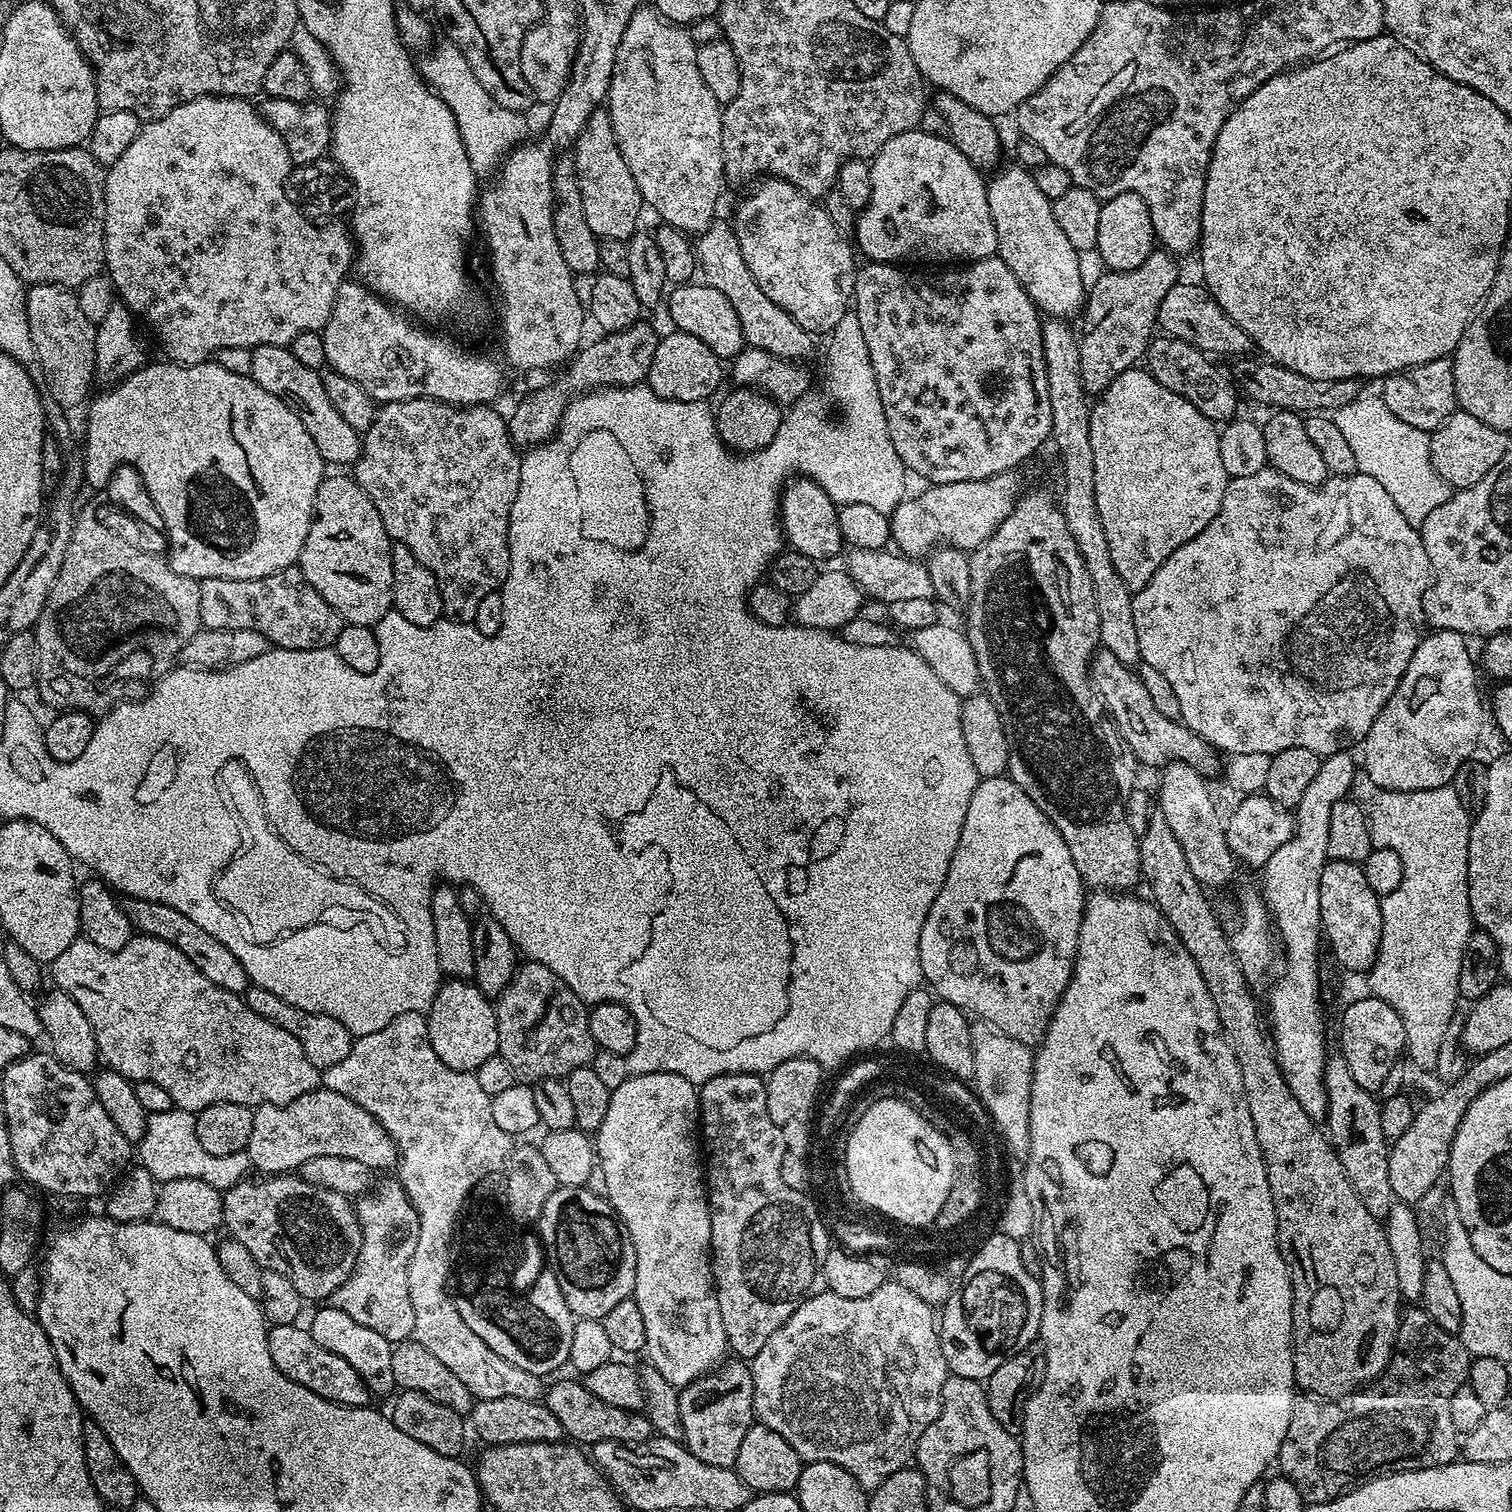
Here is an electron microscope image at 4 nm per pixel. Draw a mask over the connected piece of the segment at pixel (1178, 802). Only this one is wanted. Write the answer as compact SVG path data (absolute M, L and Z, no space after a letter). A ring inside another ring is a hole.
M1170 764L1163 769L1164 777L1160 780L1160 804L1158 810L1166 818L1178 846L1186 854L1194 878L1205 889L1220 888L1232 880L1232 874L1238 869L1238 861L1226 846L1226 834L1222 816L1216 813L1216 804L1212 801L1212 792L1203 775L1185 764Z

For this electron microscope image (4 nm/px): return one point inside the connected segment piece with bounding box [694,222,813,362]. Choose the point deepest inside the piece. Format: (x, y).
(765, 326)

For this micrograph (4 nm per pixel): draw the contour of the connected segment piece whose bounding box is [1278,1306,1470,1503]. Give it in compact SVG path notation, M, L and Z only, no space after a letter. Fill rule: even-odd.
M1405 1307L1392 1360L1382 1375L1359 1390L1349 1391L1339 1402L1332 1398L1297 1395L1292 1403L1286 1438L1282 1438L1279 1475L1294 1482L1294 1486L1298 1486L1298 1494L1302 1494L1307 1503L1326 1503L1350 1494L1379 1476L1417 1472L1453 1463L1458 1456L1458 1433L1450 1422L1450 1398L1454 1398L1459 1388L1465 1387L1469 1363L1470 1354L1459 1335L1442 1330L1442 1326L1438 1326L1423 1307Z

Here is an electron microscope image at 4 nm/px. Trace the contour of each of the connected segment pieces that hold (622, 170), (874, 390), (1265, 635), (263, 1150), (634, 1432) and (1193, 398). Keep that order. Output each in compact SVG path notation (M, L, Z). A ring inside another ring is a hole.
M607 111L590 114L586 126L574 141L576 177L582 190L582 206L586 209L586 223L600 240L627 241L637 231L642 201L640 191L620 153L612 120Z
M849 310L846 314L842 314L842 318L838 318L838 326L832 328L830 339L832 339L832 345L828 348L828 376L832 379L832 385L829 386L828 392L836 399L836 404L840 407L840 421L831 420L824 413L823 406L816 400L808 400L809 398L797 400L795 404L787 409L779 430L774 434L773 440L765 446L768 452L768 460L772 460L772 468L780 468L780 464L784 464L784 476L786 478L792 478L799 474L801 477L814 481L818 486L822 486L822 490L826 490L826 494L837 506L863 502L865 506L874 506L874 510L891 513L892 509L897 508L900 501L905 499L904 476L906 477L906 469L890 442L890 434L886 428L886 414L882 410L882 394L878 394L878 382L874 378L874 366L870 362L870 350L866 346L866 338L862 338L862 326L858 323L858 314L856 311Z
M1266 466L1262 470L1258 470L1258 474L1246 474L1246 478L1229 479L1226 494L1222 498L1222 506L1216 517L1210 522L1210 526L1206 526L1206 530L1202 530L1202 534L1198 534L1190 542L1178 546L1178 550L1174 550L1174 554L1170 554L1170 558L1166 558L1166 562L1162 562L1162 566L1158 566L1154 578L1150 578L1150 582L1145 588L1132 596L1132 617L1134 618L1134 626L1138 630L1138 646L1143 663L1154 666L1154 670L1161 672L1170 682L1174 694L1178 694L1180 720L1191 732L1197 732L1213 748L1221 753L1226 752L1225 754L1275 754L1287 748L1305 748L1306 750L1314 750L1323 758L1333 756L1336 752L1351 749L1353 747L1351 744L1359 745L1370 730L1370 726L1374 726L1374 718L1378 718L1382 706L1386 706L1386 702L1394 694L1402 674L1406 674L1406 666L1410 662L1414 650L1420 645L1420 641L1425 635L1424 596L1428 593L1428 588L1431 585L1432 567L1430 566L1430 558L1426 554L1426 546L1420 537L1420 529L1404 517L1402 510L1398 510L1398 506L1394 506L1394 498L1390 498L1390 494L1386 494L1381 483L1374 482L1374 478L1370 478L1365 472L1358 470L1353 476L1329 475L1323 484L1317 484L1316 487L1311 488L1302 482L1294 482L1294 478L1286 478L1286 474Z
M323 1086L314 1092L302 1094L302 1098L294 1098L289 1104L262 1104L253 1111L253 1129L246 1147L248 1163L260 1172L276 1172L272 1174L288 1174L291 1168L300 1170L310 1158L318 1155L337 1155L340 1158L352 1158L362 1162L372 1170L388 1168L397 1163L398 1149L390 1138L390 1134L362 1106L358 1106L350 1098L338 1094Z
M579 1379L560 1380L557 1384L550 1385L549 1388L547 1385L542 1400L548 1405L550 1414L554 1414L554 1418L558 1418L558 1422L562 1422L565 1437L584 1446L607 1440L615 1440L617 1444L642 1444L654 1432L647 1415L641 1414L639 1411L619 1409L617 1406L610 1406L609 1403L602 1402Z
M1167 334L1157 335L1146 353L1146 364L1152 377L1166 386L1166 390L1174 390L1174 394L1186 398L1186 402L1190 402L1190 406L1199 410L1207 420L1227 422L1237 415L1236 388L1211 362L1213 363L1194 345Z

